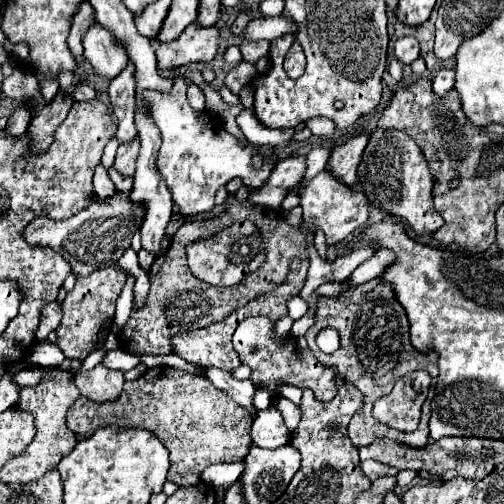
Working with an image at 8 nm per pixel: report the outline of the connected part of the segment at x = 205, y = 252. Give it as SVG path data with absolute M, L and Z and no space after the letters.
M249 220L245 222L235 222L231 226L227 226L225 230L219 230L217 234L209 236L209 238L201 238L201 240L195 240L191 244L187 244L185 252L187 252L187 260L189 260L189 268L193 272L193 276L197 276L199 280L203 282L209 282L209 284L215 284L215 286L233 286L233 284L239 284L245 274L249 272L255 272L255 268L259 268L259 264L265 260L265 252L259 252L249 264L231 264L229 262L229 252L231 248L243 240L243 238L249 238L251 234L255 232L255 224Z

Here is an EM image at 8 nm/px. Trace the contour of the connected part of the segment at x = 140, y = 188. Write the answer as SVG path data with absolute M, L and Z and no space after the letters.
M137 106L135 110L135 126L137 126L137 134L141 138L141 154L137 158L137 172L135 172L135 184L133 184L133 190L131 190L131 196L133 200L141 200L141 204L145 206L145 222L141 226L141 244L147 252L151 252L153 256L157 256L157 252L161 250L161 240L165 236L165 226L167 222L171 220L171 208L173 208L173 200L169 196L169 188L163 180L163 176L157 172L157 166L155 166L155 160L157 160L157 152L159 152L159 144L161 144L161 138L159 138L159 130L155 126L155 122L149 118L147 110Z

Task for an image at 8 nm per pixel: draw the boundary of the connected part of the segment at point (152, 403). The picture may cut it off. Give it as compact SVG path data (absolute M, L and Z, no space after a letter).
M159 366L149 368L139 380L125 382L123 392L117 400L111 402L93 402L89 398L79 396L75 404L67 412L67 426L81 436L93 436L97 428L103 426L133 426L133 428L145 428L159 436L163 446L169 450L171 468L167 480L175 482L177 486L195 486L201 482L201 472L217 462L239 462L245 458L245 452L249 452L251 440L249 440L249 426L251 416L245 412L245 408L239 408L239 404L227 394L215 388L209 380L187 374L183 370Z

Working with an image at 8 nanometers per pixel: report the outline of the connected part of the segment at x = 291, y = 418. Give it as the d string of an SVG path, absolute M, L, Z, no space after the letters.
M279 398L279 402L271 402L271 406L277 406L283 412L283 420L289 426L289 432L293 433L293 430L295 430L293 426L297 426L299 420L301 420L301 410L293 402L289 402L285 398Z

